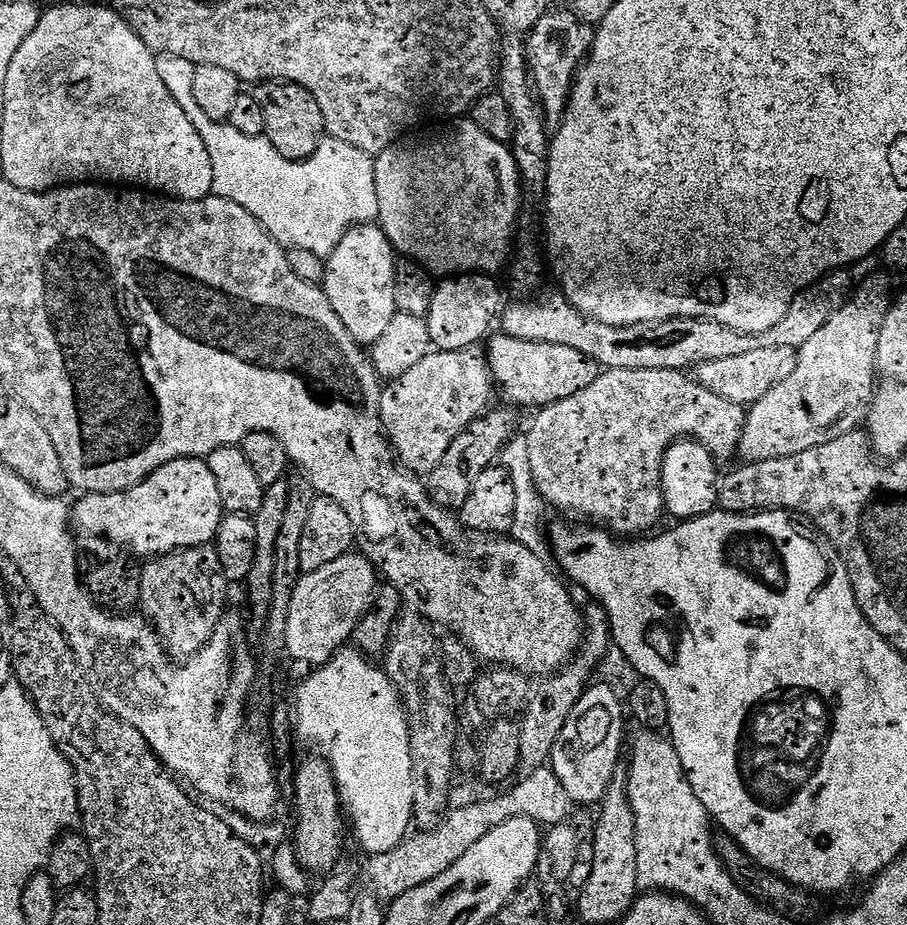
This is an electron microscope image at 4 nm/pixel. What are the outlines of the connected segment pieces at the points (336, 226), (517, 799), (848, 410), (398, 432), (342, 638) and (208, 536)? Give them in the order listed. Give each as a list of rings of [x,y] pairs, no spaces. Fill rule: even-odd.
[[[195,106],[189,107],[187,113],[210,154],[214,170],[213,193],[249,212],[281,248],[297,248],[300,252],[323,257],[342,242],[349,228],[364,226],[377,219],[374,160],[369,153],[341,140],[329,139],[322,148],[323,196],[312,185],[312,176],[304,169],[307,167],[280,156],[264,136],[238,134],[232,124],[211,120]]]
[[[551,767],[531,769],[525,776],[528,777],[518,781],[509,792],[504,792],[493,800],[468,804],[457,812],[449,811],[445,820],[434,830],[419,831],[394,846],[394,850],[369,855],[364,864],[365,882],[384,902],[391,902],[410,890],[423,889],[431,880],[438,878],[438,874],[450,870],[450,866],[454,866],[454,862],[458,862],[458,858],[462,858],[462,854],[466,854],[466,850],[470,850],[474,842],[482,839],[494,826],[502,826],[502,822],[524,816],[541,826],[565,823],[569,819],[568,811],[573,811],[574,805],[562,782],[552,773]]]
[[[872,280],[866,281],[860,289],[858,288],[821,326],[818,334],[810,334],[810,338],[806,338],[806,342],[800,345],[795,353],[793,372],[747,409],[748,421],[742,424],[738,432],[738,452],[739,455],[740,452],[744,455],[743,459],[747,463],[766,462],[770,458],[786,458],[790,454],[802,454],[802,450],[822,446],[838,435],[841,431],[840,424],[846,423],[860,407],[861,411],[869,403],[873,395],[872,379],[877,379],[878,376],[876,347],[880,337],[880,323],[883,322],[886,311],[886,300],[884,304],[883,286],[875,284]]]
[[[476,350],[429,351],[418,366],[406,370],[406,374],[385,387],[388,389],[380,396],[379,423],[395,459],[409,473],[433,472],[446,450],[450,450],[454,438],[465,432],[489,407],[488,399],[494,396],[492,373],[488,371],[487,359],[478,353]]]
[[[349,554],[322,566],[322,570],[314,570],[301,575],[292,590],[289,602],[289,618],[287,619],[285,653],[304,664],[319,666],[340,651],[349,643],[348,640],[357,635],[360,620],[369,611],[374,600],[374,589],[377,587],[378,572],[371,560],[360,554]]]
[[[200,458],[175,460],[158,470],[154,470],[141,484],[135,484],[125,492],[90,492],[79,497],[76,508],[71,509],[70,520],[84,532],[92,536],[109,536],[124,548],[129,548],[136,556],[155,558],[178,552],[182,548],[208,546],[215,541],[219,524],[226,513],[220,505],[218,486],[210,474],[207,463]]]

